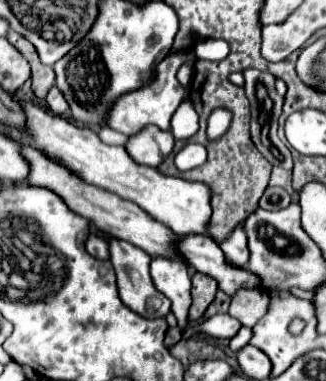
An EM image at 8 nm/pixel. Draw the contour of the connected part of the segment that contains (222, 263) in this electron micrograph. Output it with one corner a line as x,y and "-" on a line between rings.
181,237
181,249
185,249
185,255
195,271
213,277
219,289
229,297
241,289
261,289
261,279
245,267
231,265
219,243
211,237

